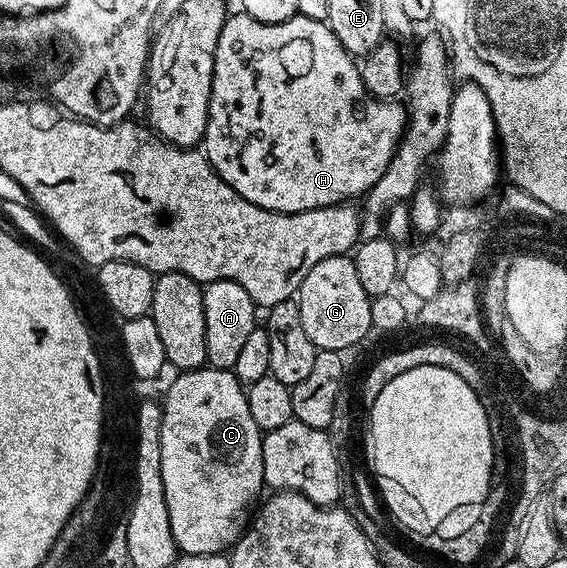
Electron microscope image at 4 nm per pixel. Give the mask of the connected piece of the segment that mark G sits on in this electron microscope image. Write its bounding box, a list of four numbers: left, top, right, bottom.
[297,256,372,351]

